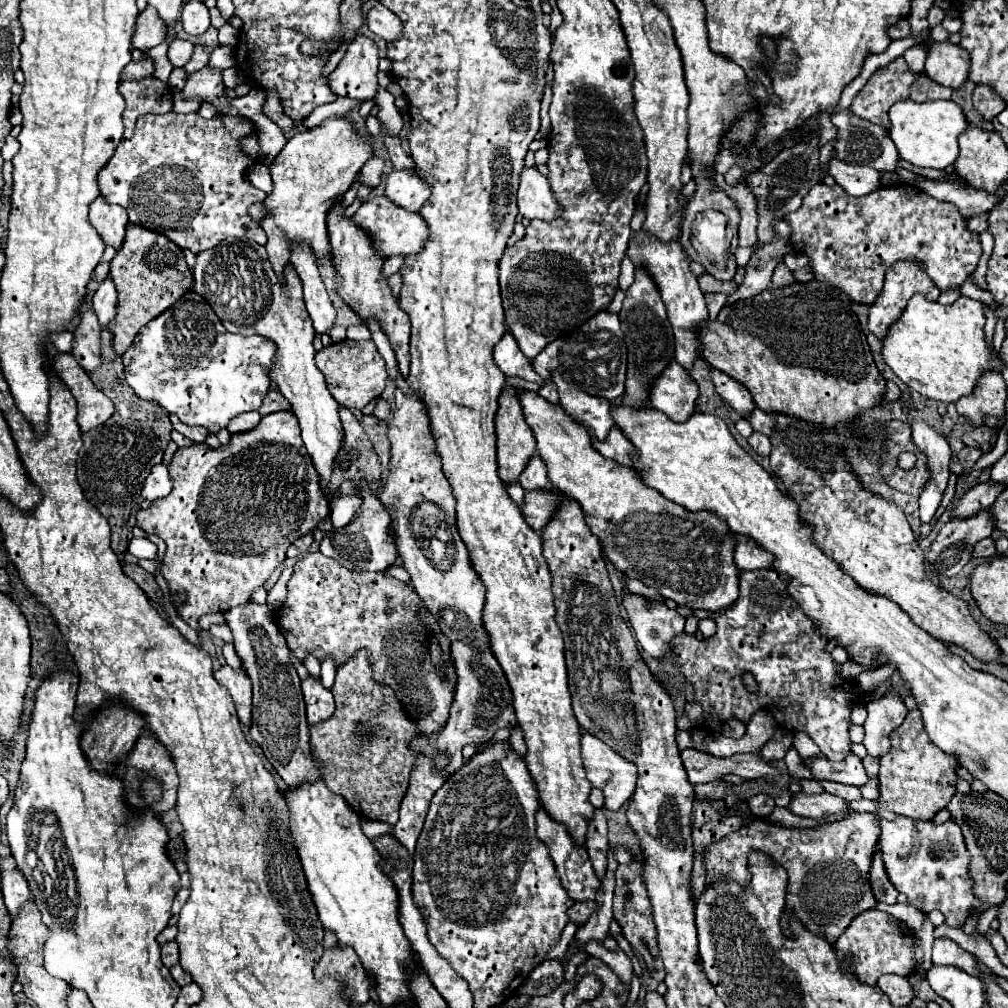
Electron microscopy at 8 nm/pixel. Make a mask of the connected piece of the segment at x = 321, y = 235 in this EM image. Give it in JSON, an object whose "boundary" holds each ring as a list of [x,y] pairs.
{"boundary":[[[347,116],[329,118],[321,126],[307,130],[307,132],[299,132],[287,140],[285,148],[269,164],[273,190],[263,200],[263,210],[267,212],[267,216],[261,218],[261,228],[267,232],[265,248],[269,254],[269,262],[273,264],[273,270],[275,270],[275,274],[279,274],[279,278],[283,278],[283,270],[287,266],[291,266],[293,244],[309,244],[313,254],[315,254],[317,264],[331,260],[331,242],[329,242],[329,234],[327,234],[327,210],[331,208],[331,204],[337,198],[341,198],[349,190],[357,172],[363,168],[363,164],[371,156],[373,156],[373,148],[371,148],[369,138],[361,136],[355,130],[351,118],[347,118]]]}

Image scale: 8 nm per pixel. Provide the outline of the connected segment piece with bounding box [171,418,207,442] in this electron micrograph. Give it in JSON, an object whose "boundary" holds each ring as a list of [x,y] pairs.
{"boundary":[[[171,418],[171,422],[173,422],[173,428],[175,428],[179,434],[187,436],[189,440],[195,440],[195,442],[205,442],[207,430],[203,430],[201,426],[187,426],[187,424],[179,422],[179,418]]]}

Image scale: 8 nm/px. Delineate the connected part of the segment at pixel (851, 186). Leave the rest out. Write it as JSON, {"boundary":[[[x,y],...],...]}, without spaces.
{"boundary":[[[831,158],[829,164],[827,164],[827,172],[851,196],[865,196],[865,194],[879,188],[881,174],[877,170],[871,170],[871,168],[853,166],[853,164],[847,164],[847,162],[839,162],[837,158]]]}

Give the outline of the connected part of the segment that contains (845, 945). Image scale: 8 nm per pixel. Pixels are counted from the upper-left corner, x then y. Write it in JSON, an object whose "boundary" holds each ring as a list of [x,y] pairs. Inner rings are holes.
{"boundary":[[[873,908],[873,910],[867,910],[863,914],[859,914],[855,920],[851,920],[847,930],[835,942],[835,948],[837,948],[839,958],[843,958],[843,954],[853,956],[851,970],[857,974],[859,980],[875,986],[879,976],[883,976],[883,974],[893,972],[893,974],[907,976],[915,970],[913,942],[915,942],[915,936],[907,928],[905,922],[893,918],[887,912],[881,912],[881,910]]]}

